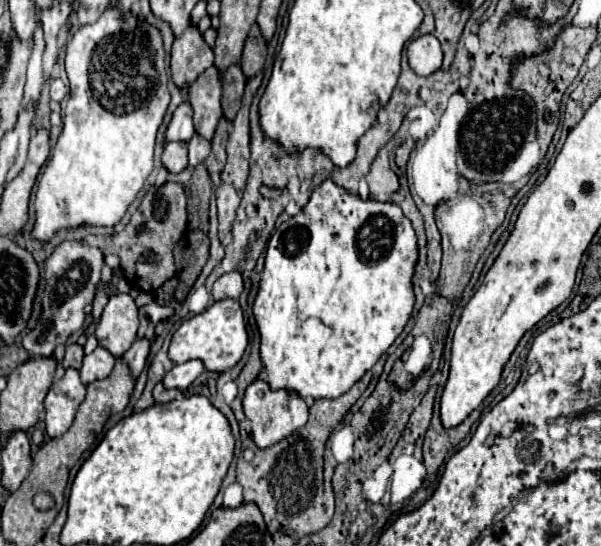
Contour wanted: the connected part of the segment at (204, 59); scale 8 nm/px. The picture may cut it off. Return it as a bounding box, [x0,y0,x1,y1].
[172,24,214,88]

